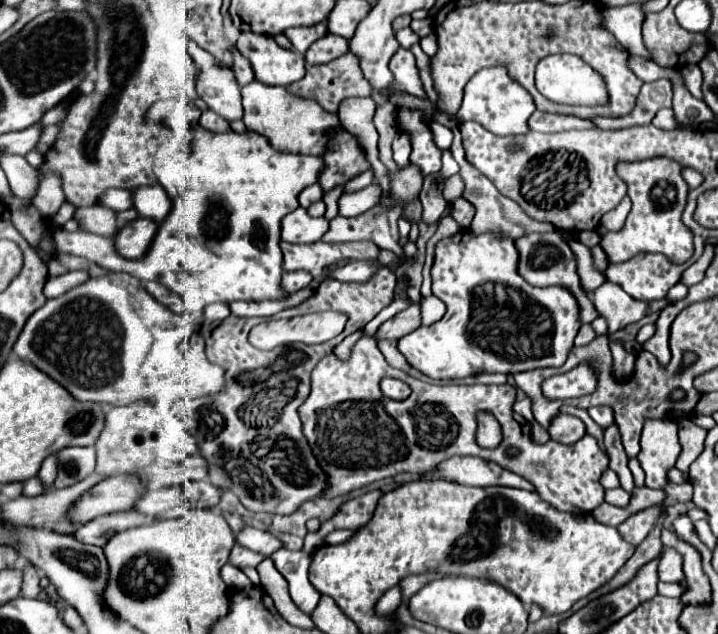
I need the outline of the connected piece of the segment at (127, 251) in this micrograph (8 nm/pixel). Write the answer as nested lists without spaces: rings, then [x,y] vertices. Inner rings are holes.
[[[137,218],[115,234],[115,248],[129,260],[139,260],[147,254],[159,224],[149,218]]]

